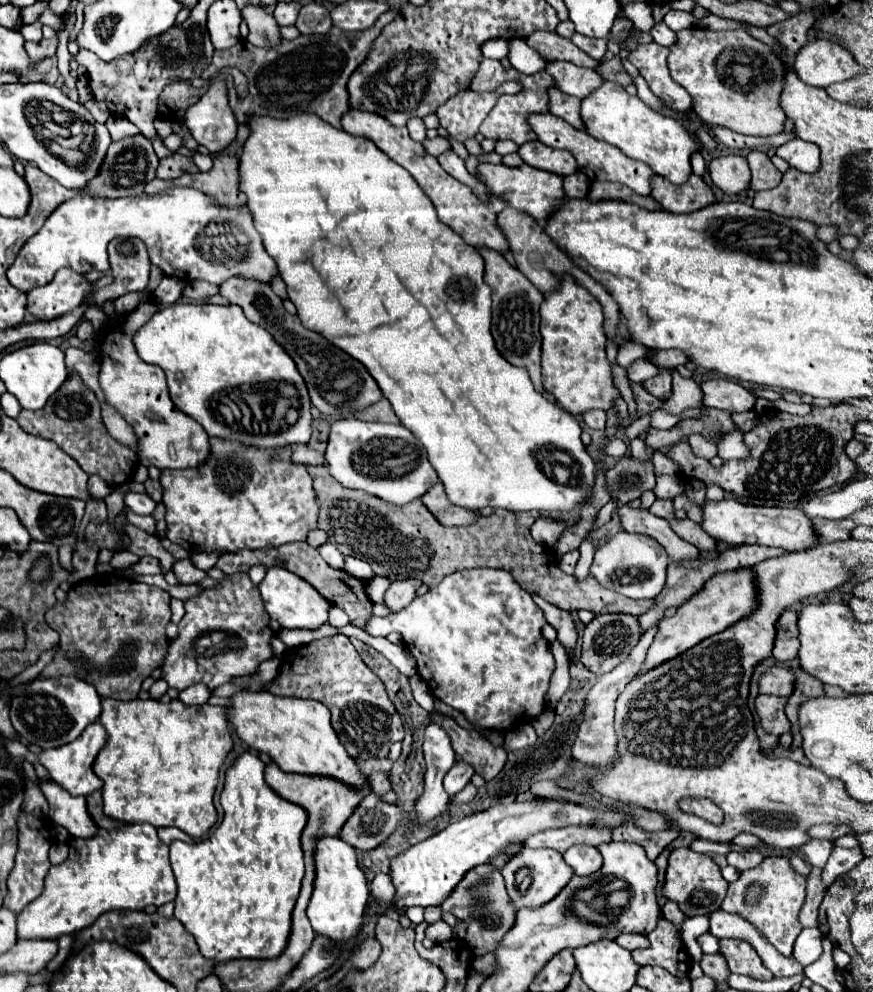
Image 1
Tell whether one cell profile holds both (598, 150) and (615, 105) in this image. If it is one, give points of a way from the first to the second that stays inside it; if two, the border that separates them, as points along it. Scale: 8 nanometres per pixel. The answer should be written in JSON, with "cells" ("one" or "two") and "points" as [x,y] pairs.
{"cells":"two","points":[[587,132],[600,141],[605,141],[610,143],[610,145],[614,145],[614,147],[618,147],[626,157],[643,161],[654,171],[655,175]]}

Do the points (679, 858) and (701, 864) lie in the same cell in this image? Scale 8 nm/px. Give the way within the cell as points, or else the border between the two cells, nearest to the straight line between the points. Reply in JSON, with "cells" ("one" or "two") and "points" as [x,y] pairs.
{"cells":"one","points":[[689,865]]}

